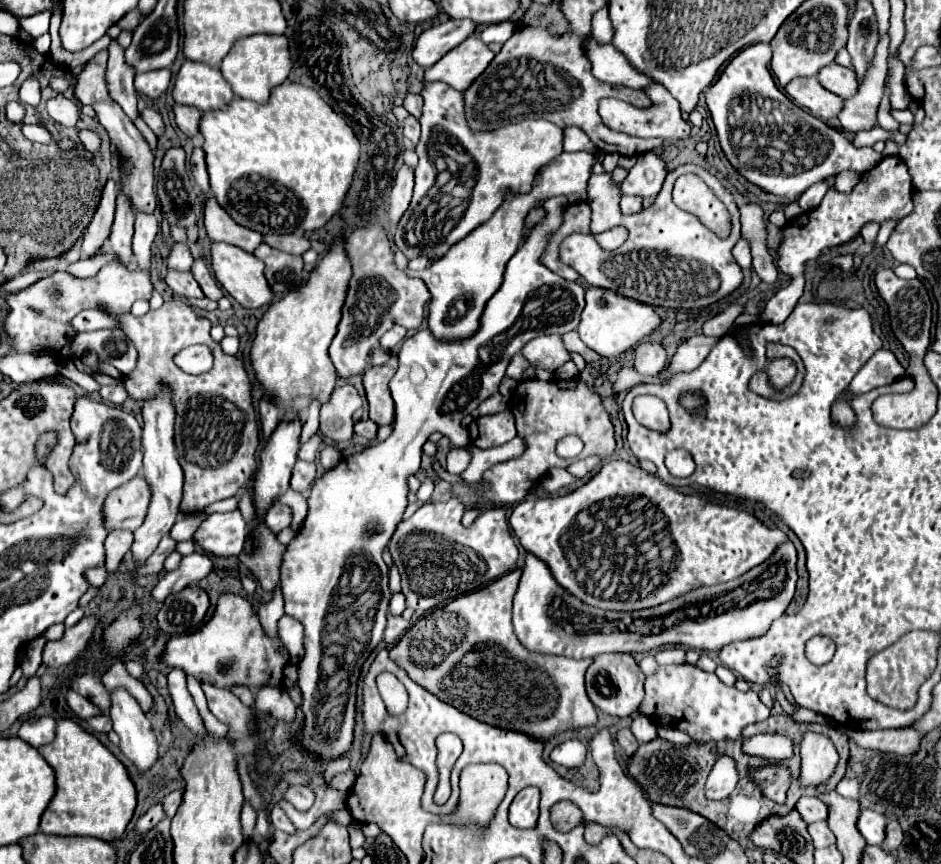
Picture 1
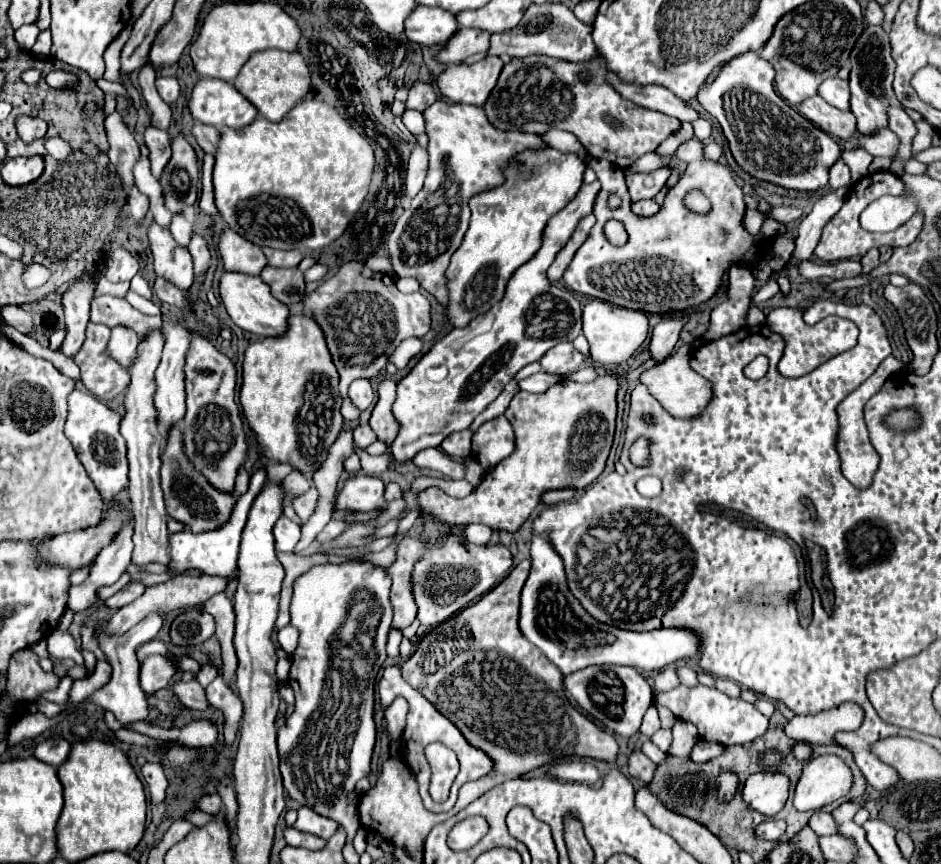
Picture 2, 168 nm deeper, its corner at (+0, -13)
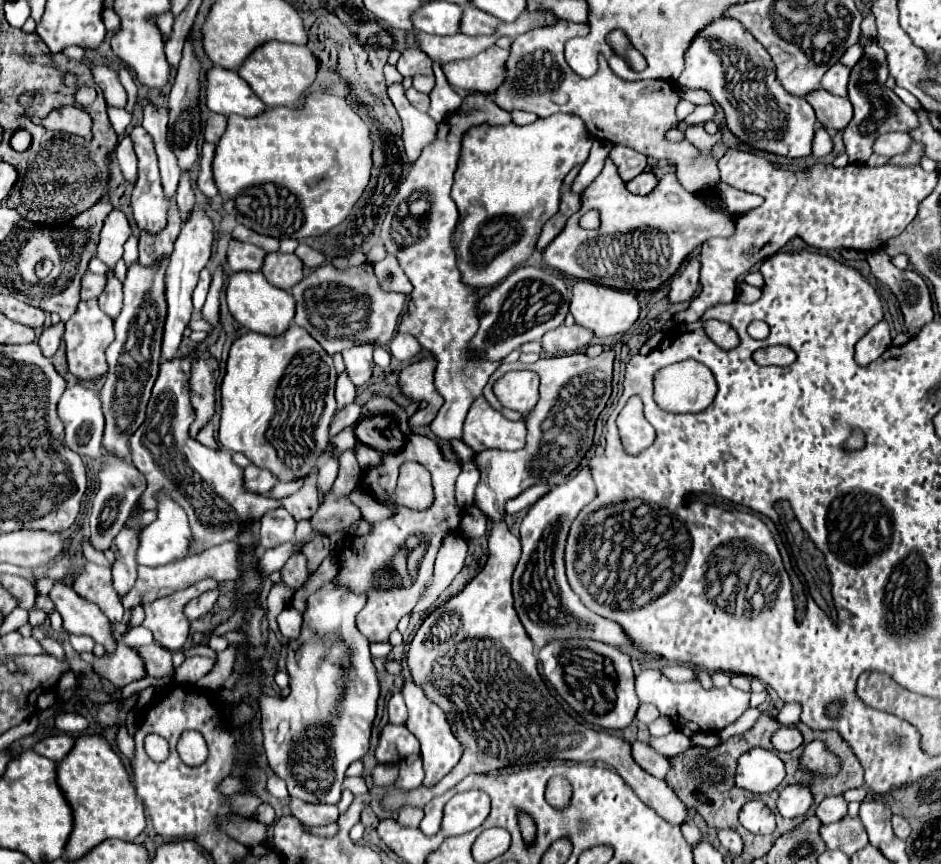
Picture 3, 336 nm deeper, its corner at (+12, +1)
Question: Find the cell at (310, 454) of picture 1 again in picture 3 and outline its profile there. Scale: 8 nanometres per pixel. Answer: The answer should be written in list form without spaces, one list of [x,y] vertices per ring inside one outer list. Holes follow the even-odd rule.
[[[254,465],[244,467],[244,489],[266,495],[274,487],[274,483],[276,483],[276,477],[270,471],[258,469]]]

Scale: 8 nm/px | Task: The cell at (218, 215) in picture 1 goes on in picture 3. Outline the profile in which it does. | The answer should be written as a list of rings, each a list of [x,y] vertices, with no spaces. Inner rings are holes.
[[[230,239],[228,245],[228,269],[232,273],[238,271],[260,271],[264,263],[266,251],[252,245],[252,243],[242,243],[236,239]]]

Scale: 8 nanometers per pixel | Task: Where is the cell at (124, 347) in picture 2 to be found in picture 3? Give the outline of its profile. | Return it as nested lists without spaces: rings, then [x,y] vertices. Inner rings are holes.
[[[108,269],[106,287],[104,287],[104,293],[100,293],[100,297],[98,297],[98,303],[100,303],[100,309],[104,309],[104,313],[108,313],[110,317],[116,317],[122,309],[120,289],[122,289],[120,279],[114,275],[114,269]]]

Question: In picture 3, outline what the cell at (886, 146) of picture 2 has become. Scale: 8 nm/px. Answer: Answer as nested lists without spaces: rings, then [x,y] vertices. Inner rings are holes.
[[[884,133],[876,139],[874,153],[892,159],[894,155],[908,153],[910,145],[912,145],[912,137],[908,133]]]

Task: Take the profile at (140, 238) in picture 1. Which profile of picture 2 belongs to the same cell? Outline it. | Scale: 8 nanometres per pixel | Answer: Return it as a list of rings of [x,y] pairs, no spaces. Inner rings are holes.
[[[136,187],[130,191],[130,199],[128,199],[128,209],[130,209],[130,215],[132,215],[132,221],[136,225],[142,223],[144,215],[148,213],[148,197],[142,195]]]

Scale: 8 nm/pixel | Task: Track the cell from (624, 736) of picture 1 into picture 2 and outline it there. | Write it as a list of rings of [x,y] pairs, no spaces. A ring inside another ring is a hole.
[[[636,747],[632,751],[632,755],[628,757],[628,773],[636,779],[642,779],[644,783],[650,783],[652,775],[654,775],[654,763]]]

